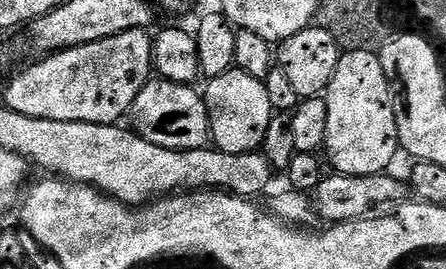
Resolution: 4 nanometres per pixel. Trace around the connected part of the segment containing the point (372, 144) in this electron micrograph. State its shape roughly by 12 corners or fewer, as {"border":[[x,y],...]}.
{"border":[[342,51],[324,151],[343,176],[382,175],[399,153],[377,52]]}

